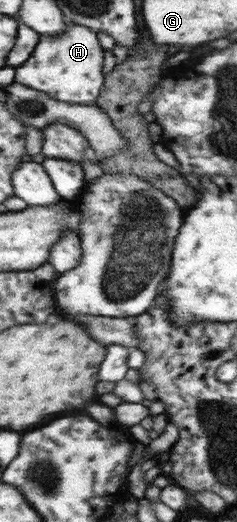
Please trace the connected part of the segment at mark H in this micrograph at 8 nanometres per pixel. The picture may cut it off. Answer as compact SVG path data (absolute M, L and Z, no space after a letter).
M69 22L61 36L43 36L35 54L16 68L16 82L49 94L51 98L75 104L97 105L106 75L103 75L105 50L88 26Z

